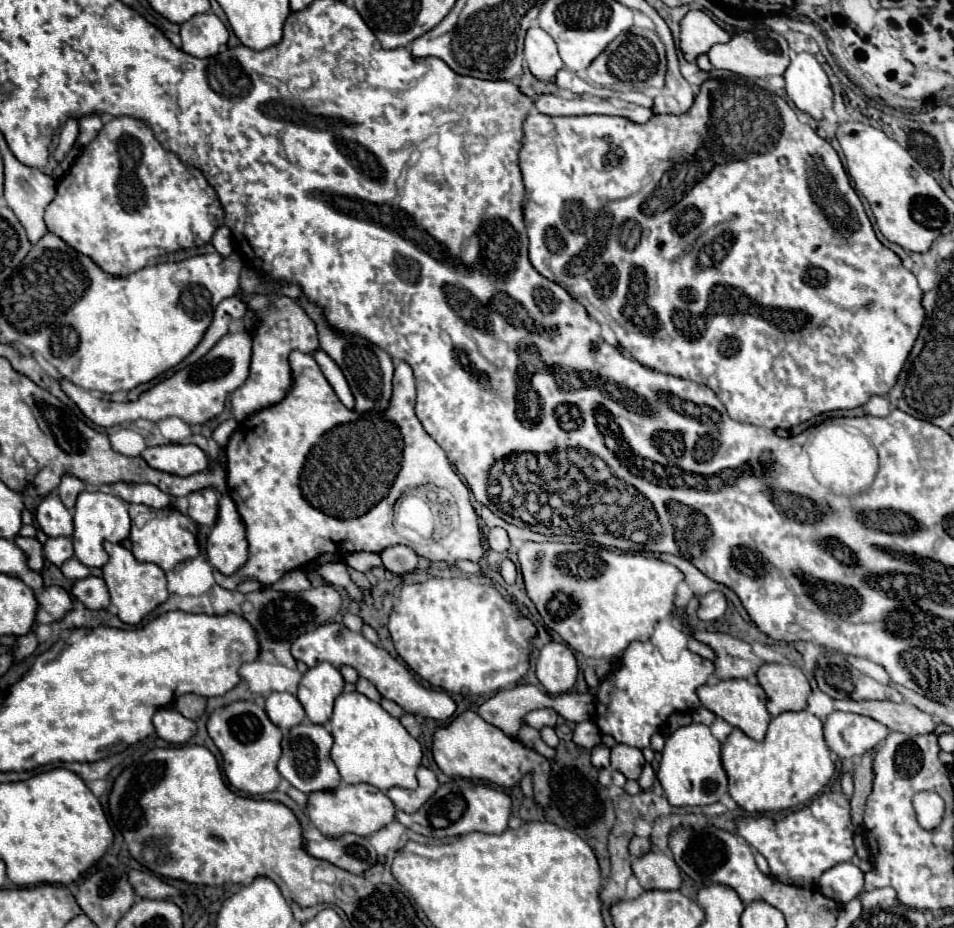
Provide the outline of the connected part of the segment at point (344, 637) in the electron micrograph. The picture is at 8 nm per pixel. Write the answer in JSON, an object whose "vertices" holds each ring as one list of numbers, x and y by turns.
{"vertices":[[336,622,324,624,318,626,314,632,306,632,298,636,292,644,292,656,296,660,306,662,310,668,316,666,318,662,330,662,336,668,352,666,362,678,370,680,384,698,394,700,408,714,438,720,438,722,448,722,456,714,456,702,446,692,424,688,404,664,394,660,384,648,368,642,360,632,348,630,344,624,336,624]]}

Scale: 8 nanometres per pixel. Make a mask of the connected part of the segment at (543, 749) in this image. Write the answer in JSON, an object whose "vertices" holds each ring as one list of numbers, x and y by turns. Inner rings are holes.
{"vertices":[[522,726,520,728,520,732,518,732,518,736,516,736,526,748,530,748,530,750,536,750,538,754,542,754,544,758,554,758,554,748,550,748,548,744,544,744,542,742,542,738,540,738,540,732,536,730,536,728,530,728,530,726]]}

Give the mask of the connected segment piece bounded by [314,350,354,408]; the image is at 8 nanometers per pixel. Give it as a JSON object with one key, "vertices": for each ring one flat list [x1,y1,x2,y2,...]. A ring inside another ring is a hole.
{"vertices":[[316,350,314,360,318,362,322,374,324,374,326,380,330,382,330,386,334,388,336,396,340,398,340,402,342,402,346,408,354,408,354,396,352,396,350,386,348,386,348,382,346,382,346,378,344,378,342,370,336,366,336,362,334,362,326,352,322,352,322,350]]}

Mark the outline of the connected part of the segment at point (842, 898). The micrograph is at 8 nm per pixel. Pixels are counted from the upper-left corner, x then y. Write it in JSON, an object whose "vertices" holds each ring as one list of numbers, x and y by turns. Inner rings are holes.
{"vertices":[[840,862,822,874,818,892,838,904,846,904,864,892,864,872,852,862]]}

